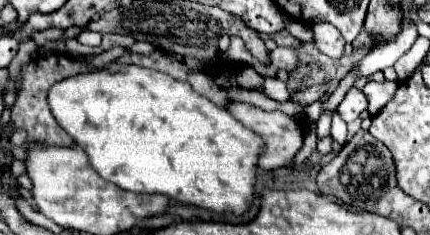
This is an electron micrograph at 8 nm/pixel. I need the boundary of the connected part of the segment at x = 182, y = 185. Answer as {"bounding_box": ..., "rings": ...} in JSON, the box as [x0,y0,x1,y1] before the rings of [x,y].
{"bounding_box":[49,64,263,216],"rings":[[[111,64],[107,70],[71,76],[53,84],[49,106],[57,122],[87,152],[91,166],[119,188],[135,194],[163,194],[217,214],[233,212],[241,216],[251,208],[263,140],[237,122],[229,110],[197,94],[189,82],[169,78],[159,70]]]}

